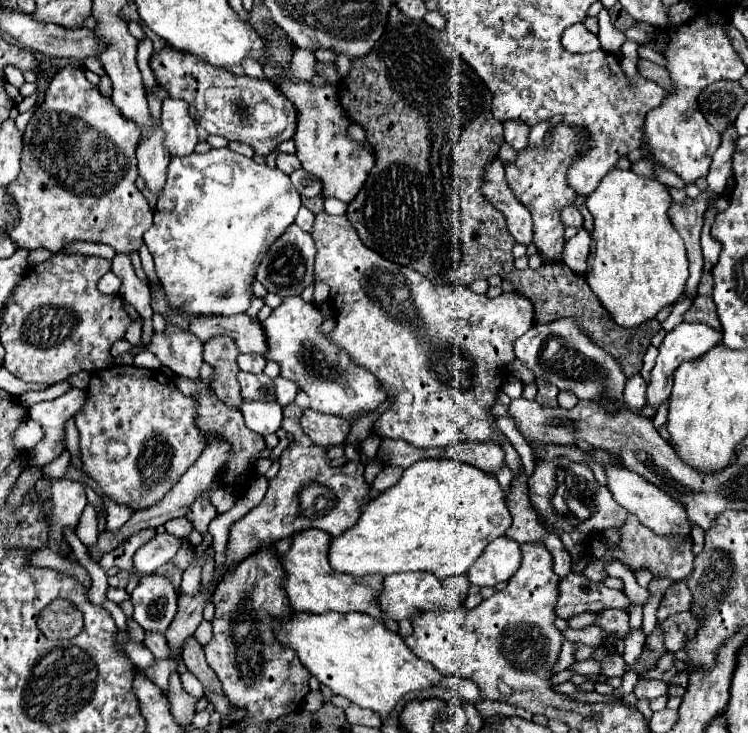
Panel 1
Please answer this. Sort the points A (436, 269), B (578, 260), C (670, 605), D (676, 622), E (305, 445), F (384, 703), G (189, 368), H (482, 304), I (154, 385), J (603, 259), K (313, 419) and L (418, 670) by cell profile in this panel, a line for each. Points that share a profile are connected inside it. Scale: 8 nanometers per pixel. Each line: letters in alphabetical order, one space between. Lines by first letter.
A
B
C
D
E
F L
G
H
I
J
K

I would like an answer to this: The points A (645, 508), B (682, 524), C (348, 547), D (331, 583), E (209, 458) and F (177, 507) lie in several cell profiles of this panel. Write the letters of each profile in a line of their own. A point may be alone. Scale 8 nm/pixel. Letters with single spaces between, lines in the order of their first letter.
A B
C
D
E F

